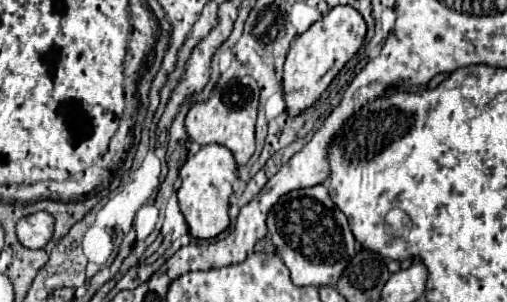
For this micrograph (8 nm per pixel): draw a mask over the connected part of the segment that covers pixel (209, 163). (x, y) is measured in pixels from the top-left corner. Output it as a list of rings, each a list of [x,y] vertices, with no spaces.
[[[204,145],[196,155],[190,155],[180,167],[182,185],[178,189],[178,203],[186,217],[192,237],[210,239],[222,233],[228,225],[228,197],[232,193],[232,183],[236,181],[238,169],[236,161],[228,149],[222,145]]]

